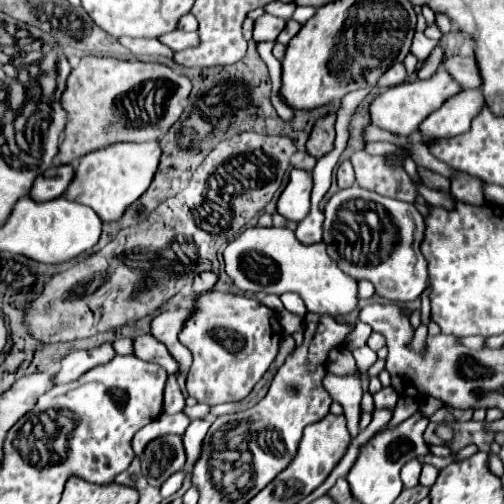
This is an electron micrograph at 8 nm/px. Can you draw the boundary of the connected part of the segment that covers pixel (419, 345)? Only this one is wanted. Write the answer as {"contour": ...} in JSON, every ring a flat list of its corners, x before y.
{"contour":[[424,324,418,326,418,330,414,332,414,338,410,340,410,348,412,350,424,350,426,348,426,334,428,334,428,328]]}

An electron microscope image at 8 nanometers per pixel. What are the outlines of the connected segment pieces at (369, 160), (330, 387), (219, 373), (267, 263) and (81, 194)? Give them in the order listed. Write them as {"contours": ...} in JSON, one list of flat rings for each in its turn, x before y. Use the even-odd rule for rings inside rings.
{"contours":[[[354,152,350,162,356,170,356,182,360,188,378,192,402,202,414,202,416,188,410,176,402,168,388,168,384,156,370,156,366,152]],[[356,370,354,374,348,376,334,376,326,374,323,379,323,385,332,398,340,398,338,402,344,408,344,414,348,418,348,430,352,438,358,434,358,420,360,420,360,400,362,400,362,374]],[[216,290,202,294,194,306,196,306,196,312,190,316,184,330,180,332,180,342,186,344,194,356,194,362,190,366,188,380,186,380,188,394,208,406,216,406,222,402,236,402,236,400,246,398,278,354,282,328,278,324,276,312,264,306,262,302,258,302,256,298,246,298,244,294,216,292]],[[246,228,238,238,234,238,224,250,226,274,234,286,242,292,266,292,266,294,284,294,296,292,304,300,306,308,312,314,328,314,332,318,350,314,358,306,358,284,354,278,348,278,336,262,326,254,324,242,302,244,292,230,288,228]],[[124,142,86,154,84,158,80,158,80,164,74,170,74,178,66,190,66,198,90,206,104,224,114,222,124,214,124,210,132,202,136,202,146,192,156,172,158,158,160,148,156,142,144,144]]]}

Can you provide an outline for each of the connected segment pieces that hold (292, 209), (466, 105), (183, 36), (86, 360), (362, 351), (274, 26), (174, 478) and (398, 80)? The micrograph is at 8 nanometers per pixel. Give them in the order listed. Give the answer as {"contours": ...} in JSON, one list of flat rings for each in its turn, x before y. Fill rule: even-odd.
{"contours":[[[294,170,290,172,290,182,278,200,278,212,294,222,300,222,310,212,310,192,314,188,312,172]],[[462,90,456,98,448,98,440,110,432,112,422,124,420,134,426,138,452,138,470,130,472,118,480,114,480,106,484,106,484,98,480,90]],[[176,30,172,34,164,34,160,38,160,42,164,42,166,46,170,46,172,50,186,50,188,46,196,46,196,42,200,42,198,32,184,32,184,30]],[[104,342,98,348,92,350,76,350,62,358,62,368,54,376,54,384,66,384,76,380,80,374,88,372,94,366,100,366,104,362,110,362,116,356,112,342]],[[360,346,360,348,356,348,352,354,354,354,360,370,370,368,370,366,376,362,376,352,372,352,368,346]],[[264,14,254,22,254,42,274,42,278,32,284,28,286,20]],[[184,472,172,474,172,476,162,484,162,488,160,488,162,498,168,498,168,496,172,496,174,492,178,492,178,490,182,488,182,482,184,482]],[[396,64,396,66,392,66,392,68,384,74,384,78,380,78,378,88,392,88,392,86,402,84,404,80,406,80,406,70,404,70,404,64]]]}

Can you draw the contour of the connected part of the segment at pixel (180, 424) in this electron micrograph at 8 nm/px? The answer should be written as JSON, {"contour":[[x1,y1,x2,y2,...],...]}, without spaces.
{"contour":[[184,410,178,412,178,414,174,414,174,416,162,414,158,418,158,422,148,424,146,428,142,428,142,430,136,432,136,436,132,440,132,448,140,456,150,440,154,440,158,436,164,436,164,434,182,434,188,428,188,424,190,424,190,418,186,416]]}

